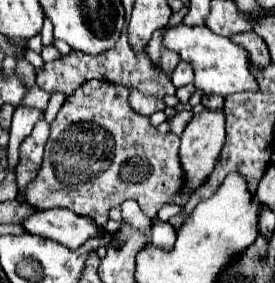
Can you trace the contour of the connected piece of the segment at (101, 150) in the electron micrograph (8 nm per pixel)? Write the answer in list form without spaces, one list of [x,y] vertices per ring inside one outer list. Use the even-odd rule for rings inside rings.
[[[93,79],[93,81],[83,83],[83,85],[73,93],[73,97],[63,103],[63,107],[59,109],[55,121],[51,123],[51,135],[49,135],[49,141],[47,141],[47,145],[45,145],[45,157],[43,157],[41,175],[37,175],[35,181],[31,181],[31,183],[27,185],[27,189],[25,189],[25,199],[27,199],[27,203],[35,205],[37,209],[53,209],[55,205],[57,205],[57,207],[65,207],[65,209],[75,211],[77,215],[87,215],[87,217],[91,217],[97,225],[107,223],[107,219],[109,219],[109,209],[115,207],[115,205],[121,205],[125,199],[135,199],[135,201],[139,203],[141,211],[143,211],[145,215],[149,215],[149,217],[153,217],[153,213],[157,213],[165,203],[177,203],[177,205],[185,205],[185,203],[187,203],[189,195],[179,195],[179,193],[177,193],[177,191],[181,189],[179,185],[183,183],[183,175],[181,175],[183,169],[181,169],[179,157],[177,157],[177,153],[179,153],[179,137],[175,137],[173,133],[161,135],[161,133],[151,125],[149,117],[139,115],[137,111],[131,109],[127,97],[129,97],[129,91],[127,91],[125,87],[113,85],[113,83],[107,83],[107,81],[97,81],[97,79]]]

